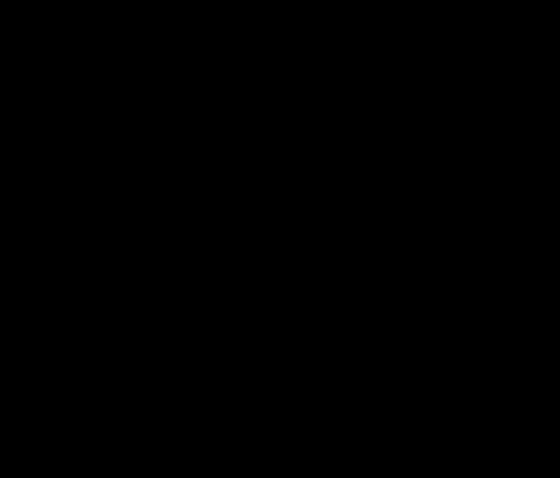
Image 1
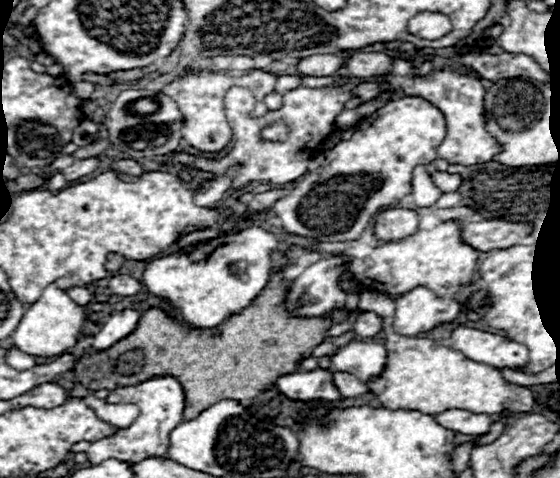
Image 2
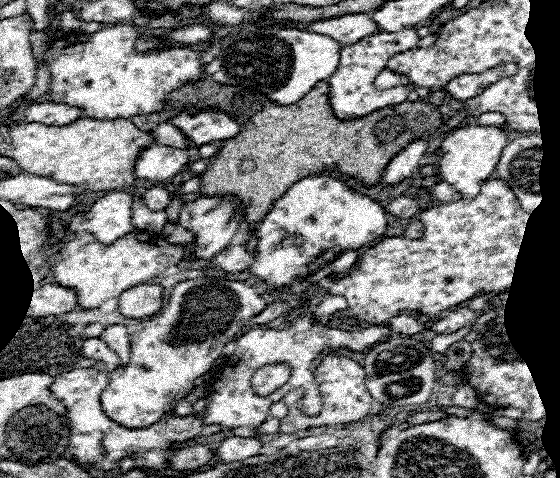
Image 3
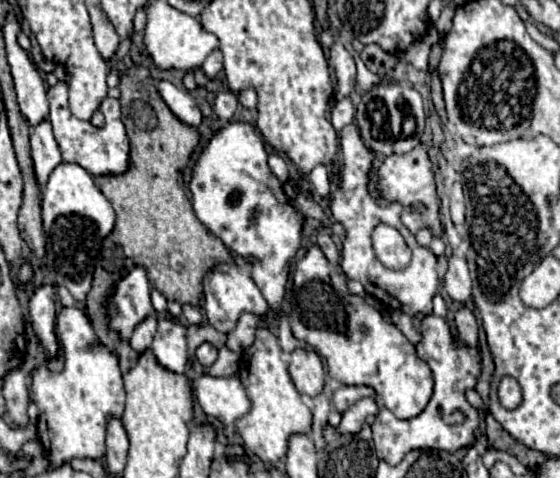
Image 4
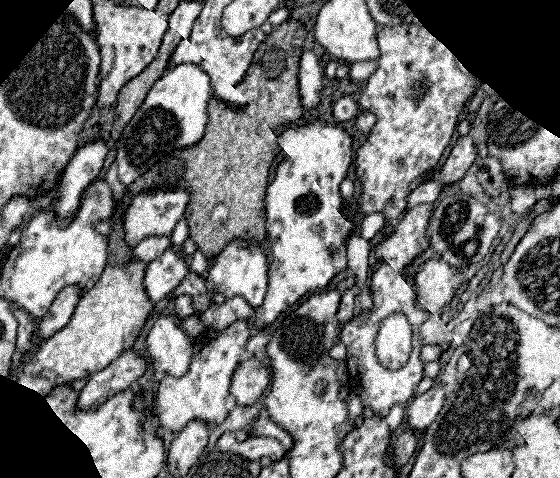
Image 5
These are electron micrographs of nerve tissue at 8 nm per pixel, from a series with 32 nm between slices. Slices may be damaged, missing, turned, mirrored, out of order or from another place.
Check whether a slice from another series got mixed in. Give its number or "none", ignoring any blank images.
none

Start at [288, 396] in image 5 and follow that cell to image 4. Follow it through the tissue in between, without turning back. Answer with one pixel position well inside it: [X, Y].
[362, 351]

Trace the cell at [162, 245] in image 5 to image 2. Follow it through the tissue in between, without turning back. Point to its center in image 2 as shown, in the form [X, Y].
[350, 386]

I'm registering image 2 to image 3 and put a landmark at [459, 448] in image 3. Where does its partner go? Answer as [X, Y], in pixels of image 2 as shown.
[95, 39]

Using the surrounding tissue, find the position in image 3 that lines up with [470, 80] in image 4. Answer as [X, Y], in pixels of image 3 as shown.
[441, 450]

